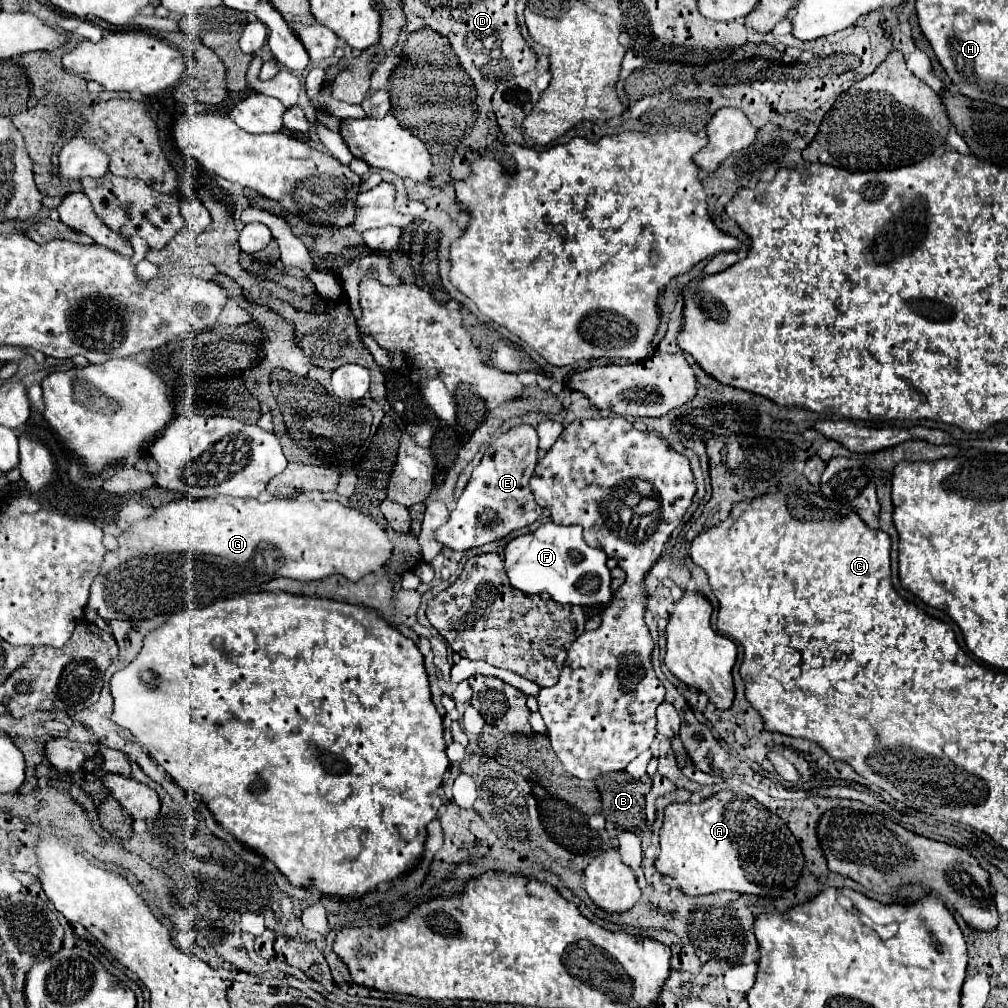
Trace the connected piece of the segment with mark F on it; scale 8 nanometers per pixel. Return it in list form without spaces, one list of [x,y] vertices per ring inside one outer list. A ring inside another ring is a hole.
[[[554,522],[542,524],[532,534],[514,538],[504,550],[504,564],[510,584],[524,594],[550,596],[558,604],[608,604],[612,592],[606,560],[608,556],[602,548],[592,548],[584,542],[582,526],[560,526]]]

